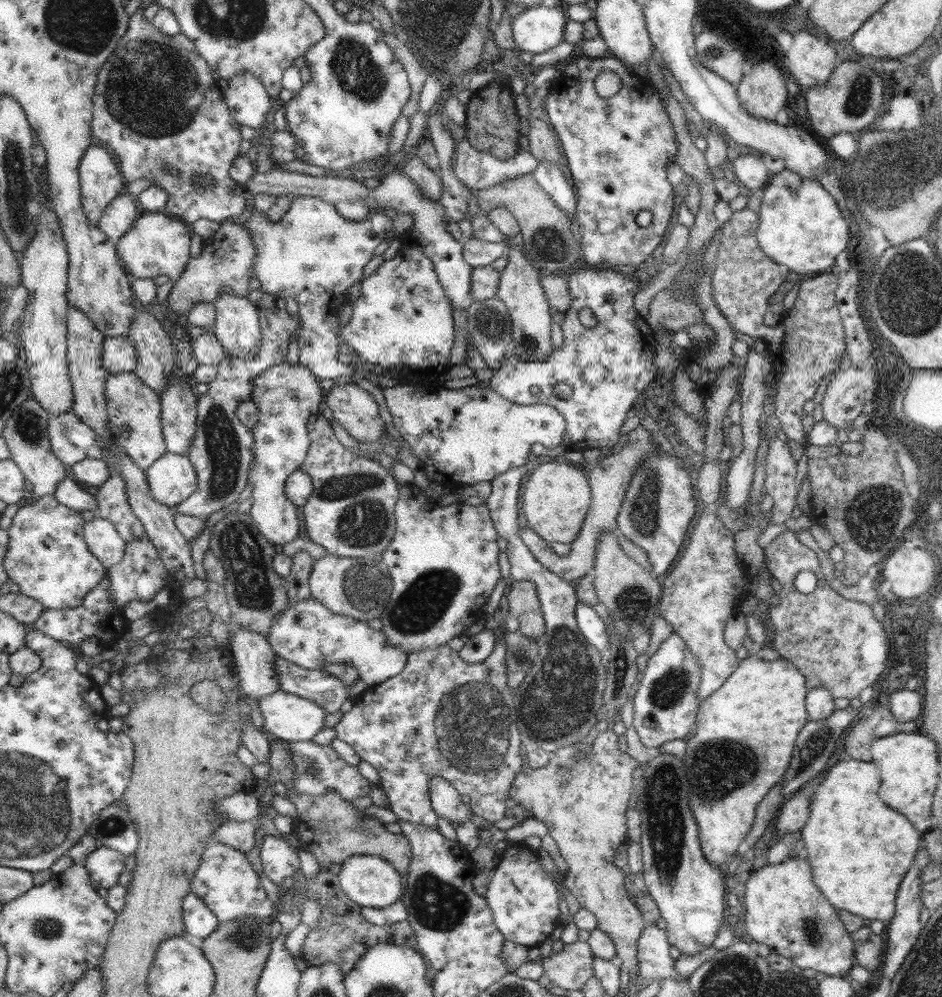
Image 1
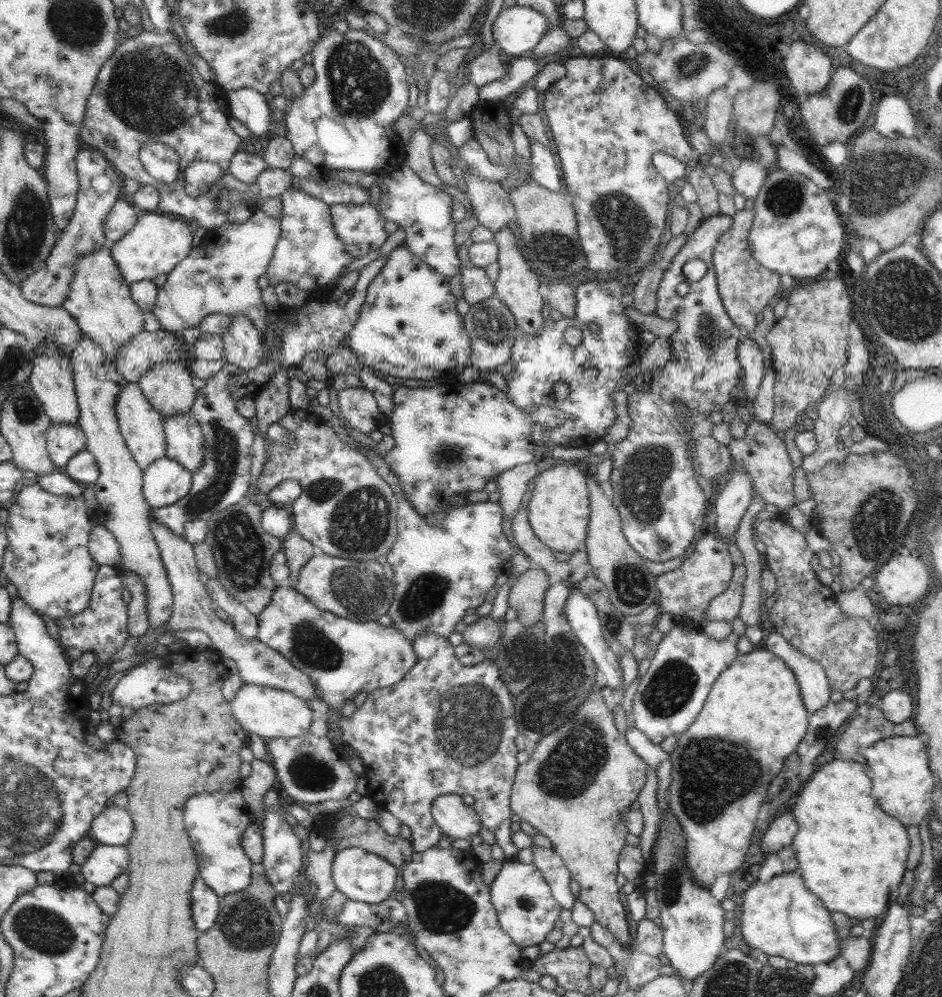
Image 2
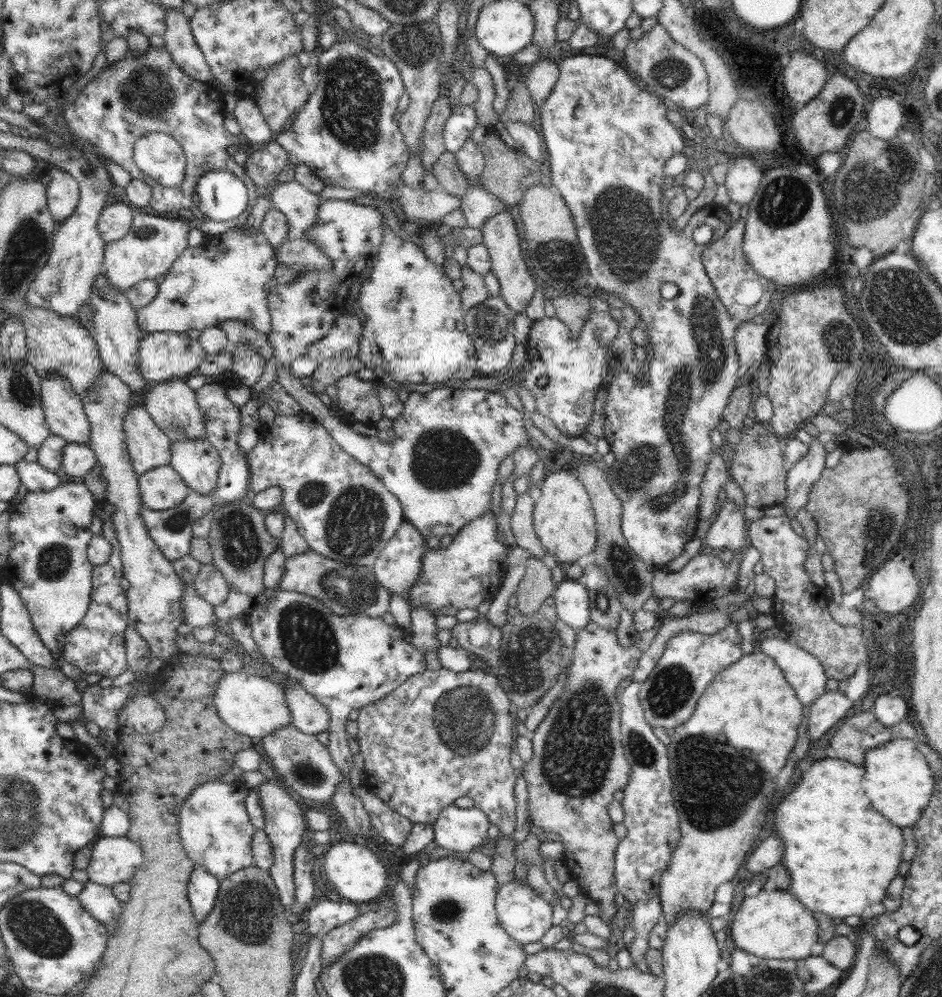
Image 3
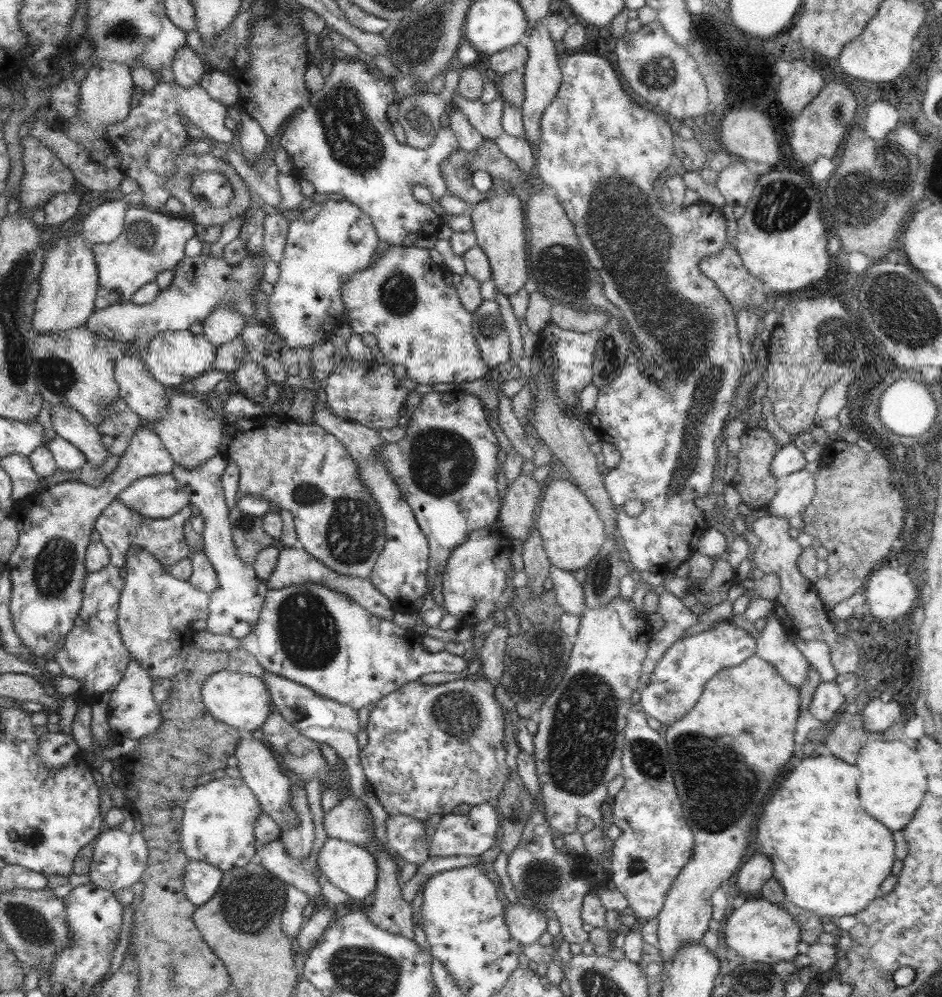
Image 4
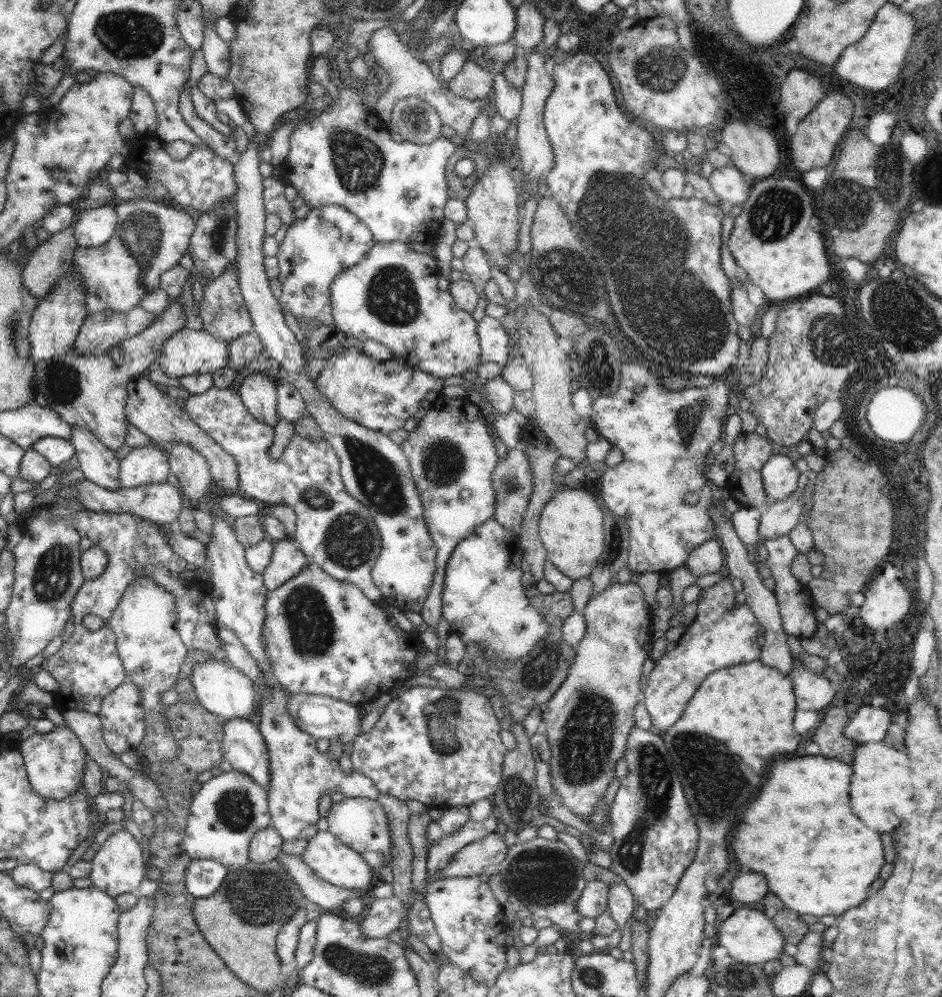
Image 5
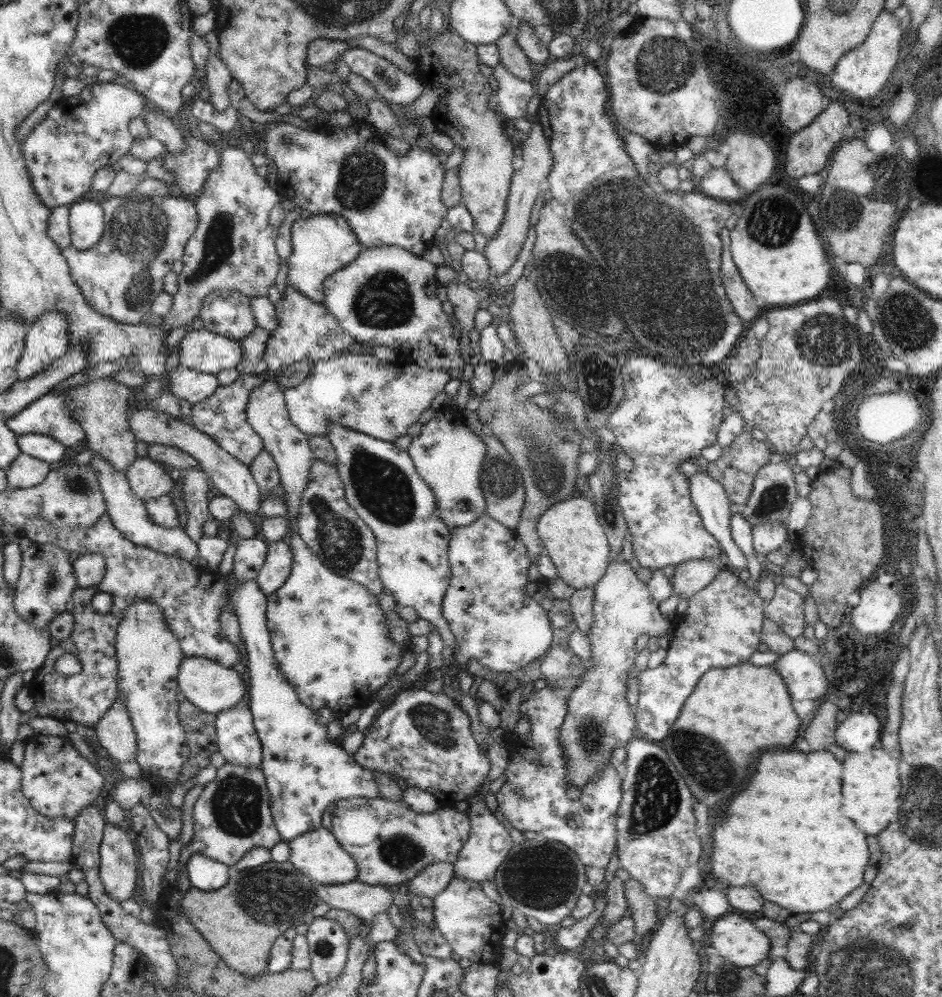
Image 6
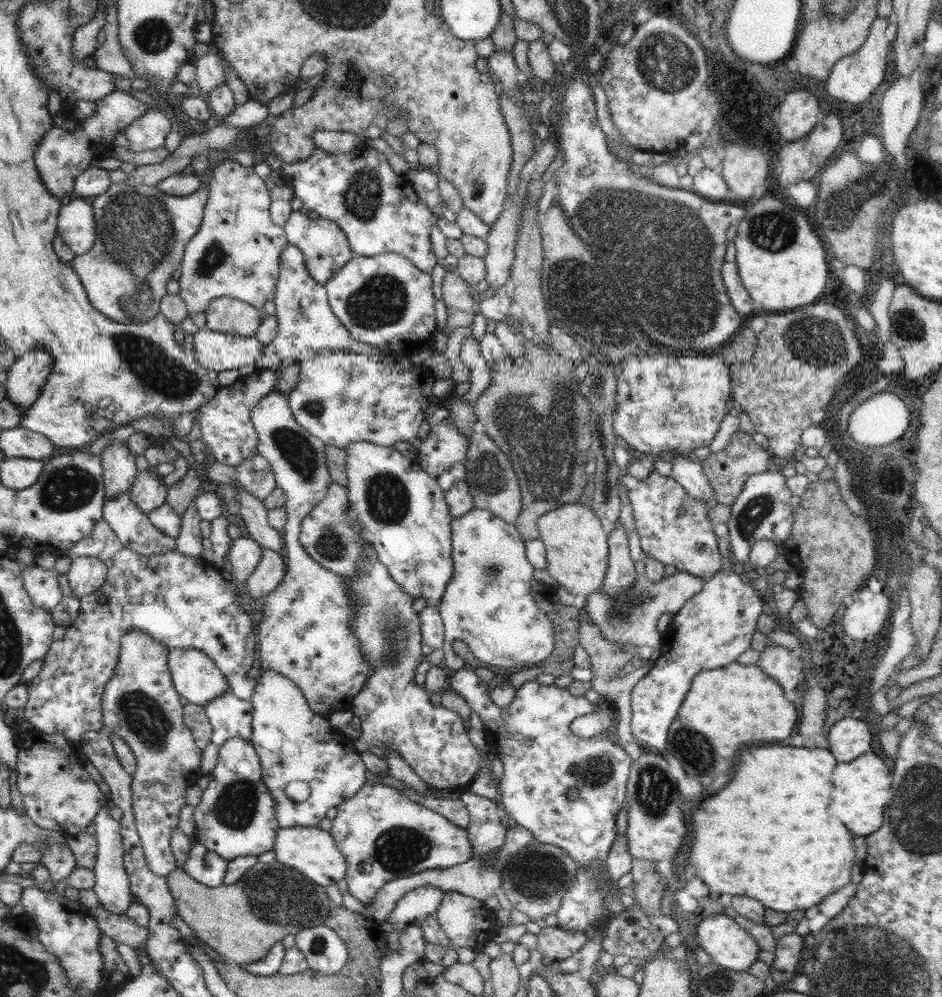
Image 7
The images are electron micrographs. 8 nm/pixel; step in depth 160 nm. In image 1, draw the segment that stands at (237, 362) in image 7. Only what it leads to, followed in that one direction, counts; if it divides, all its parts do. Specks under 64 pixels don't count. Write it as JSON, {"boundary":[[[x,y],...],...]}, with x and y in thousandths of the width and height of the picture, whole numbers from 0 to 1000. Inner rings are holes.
{"boundary":[[[136,337],[111,338],[109,368],[119,375],[140,373],[145,365],[145,351]]]}

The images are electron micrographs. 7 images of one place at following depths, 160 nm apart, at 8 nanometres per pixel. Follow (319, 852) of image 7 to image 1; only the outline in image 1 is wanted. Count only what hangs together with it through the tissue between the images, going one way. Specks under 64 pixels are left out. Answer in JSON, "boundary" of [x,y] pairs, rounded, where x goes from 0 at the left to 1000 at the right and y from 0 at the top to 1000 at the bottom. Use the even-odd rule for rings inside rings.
{"boundary":[[[374,858],[362,867],[360,884],[365,897],[383,910],[408,911],[414,909],[429,897],[429,879],[411,863],[402,859]]]}

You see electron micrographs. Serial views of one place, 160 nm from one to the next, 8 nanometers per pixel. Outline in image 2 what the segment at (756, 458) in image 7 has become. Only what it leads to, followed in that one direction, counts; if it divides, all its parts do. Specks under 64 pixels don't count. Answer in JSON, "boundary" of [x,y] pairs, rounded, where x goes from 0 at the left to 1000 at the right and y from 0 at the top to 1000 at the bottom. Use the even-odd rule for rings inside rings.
{"boundary":[[[801,420],[798,425],[793,426],[791,436],[787,440],[778,439],[777,445],[781,459],[788,457],[788,462],[779,463],[776,472],[789,469],[795,475],[795,480],[799,483],[799,495],[806,495],[813,506],[823,506],[828,513],[845,508],[841,485],[843,468],[832,442],[815,428],[814,424]]]}

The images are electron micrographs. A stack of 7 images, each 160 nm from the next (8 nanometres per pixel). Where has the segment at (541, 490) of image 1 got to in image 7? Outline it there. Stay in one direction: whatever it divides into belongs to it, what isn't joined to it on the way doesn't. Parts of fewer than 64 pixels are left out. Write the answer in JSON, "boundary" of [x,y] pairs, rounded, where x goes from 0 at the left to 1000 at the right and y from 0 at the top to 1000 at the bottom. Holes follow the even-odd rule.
{"boundary":[[[598,506],[579,514],[570,524],[573,542],[580,552],[580,572],[605,596],[624,598],[636,593],[645,571],[645,540],[626,508]]]}

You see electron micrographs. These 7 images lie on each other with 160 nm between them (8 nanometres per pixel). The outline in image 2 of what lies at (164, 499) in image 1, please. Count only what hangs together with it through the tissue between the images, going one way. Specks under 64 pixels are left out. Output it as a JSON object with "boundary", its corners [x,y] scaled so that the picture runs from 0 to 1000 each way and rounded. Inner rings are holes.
{"boundary":[[[178,458],[159,464],[152,471],[152,496],[159,510],[185,507],[203,490],[204,473]]]}

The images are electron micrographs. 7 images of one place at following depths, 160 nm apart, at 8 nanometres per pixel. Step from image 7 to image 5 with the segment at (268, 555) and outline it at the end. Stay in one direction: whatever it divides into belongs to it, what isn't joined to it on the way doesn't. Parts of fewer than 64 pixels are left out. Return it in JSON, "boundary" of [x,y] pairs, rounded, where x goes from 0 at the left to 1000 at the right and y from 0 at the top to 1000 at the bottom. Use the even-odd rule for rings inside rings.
{"boundary":[[[306,541],[290,545],[289,564],[285,566],[279,577],[279,586],[283,593],[292,592],[327,570],[330,562],[321,552],[315,552]]]}

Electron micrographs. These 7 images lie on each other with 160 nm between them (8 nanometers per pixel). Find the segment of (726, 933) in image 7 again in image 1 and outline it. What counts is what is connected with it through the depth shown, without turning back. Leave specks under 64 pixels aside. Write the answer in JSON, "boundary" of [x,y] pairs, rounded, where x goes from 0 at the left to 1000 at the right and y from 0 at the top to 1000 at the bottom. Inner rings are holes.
{"boundary":[[[840,859],[834,865],[812,868],[796,878],[791,889],[790,925],[794,937],[803,945],[814,947],[818,953],[841,963],[846,973],[859,977],[868,974],[879,979],[898,980],[901,973],[909,969],[906,956],[909,946],[896,931],[890,915],[879,907],[875,897],[862,885],[862,871],[856,860]]]}

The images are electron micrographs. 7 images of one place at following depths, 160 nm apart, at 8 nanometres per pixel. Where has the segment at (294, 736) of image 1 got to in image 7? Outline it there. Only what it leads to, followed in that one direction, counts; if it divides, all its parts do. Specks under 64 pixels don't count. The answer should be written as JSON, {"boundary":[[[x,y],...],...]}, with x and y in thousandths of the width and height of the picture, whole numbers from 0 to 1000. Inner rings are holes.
{"boundary":[[[182,650],[178,654],[178,671],[185,692],[202,705],[217,708],[222,702],[243,693],[242,683],[227,664],[210,652],[201,650]]]}

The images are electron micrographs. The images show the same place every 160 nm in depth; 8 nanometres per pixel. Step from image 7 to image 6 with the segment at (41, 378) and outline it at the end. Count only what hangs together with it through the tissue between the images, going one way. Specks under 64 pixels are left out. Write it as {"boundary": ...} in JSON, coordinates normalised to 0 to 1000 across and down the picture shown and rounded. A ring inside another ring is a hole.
{"boundary":[[[63,311],[46,313],[45,316],[40,318],[40,322],[30,328],[27,339],[27,350],[20,362],[17,364],[19,382],[33,379],[33,377],[36,377],[39,373],[42,373],[52,365],[55,365],[59,360],[69,356],[74,345],[73,328],[72,318]]]}

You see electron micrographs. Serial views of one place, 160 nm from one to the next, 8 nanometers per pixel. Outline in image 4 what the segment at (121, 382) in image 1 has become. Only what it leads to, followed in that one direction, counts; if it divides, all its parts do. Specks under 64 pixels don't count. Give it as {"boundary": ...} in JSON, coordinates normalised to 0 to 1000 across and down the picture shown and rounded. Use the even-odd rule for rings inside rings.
{"boundary":[[[151,425],[138,440],[122,471],[105,489],[72,481],[11,505],[13,510],[8,519],[16,524],[20,538],[18,551],[6,566],[12,581],[10,611],[15,632],[22,646],[34,653],[34,660],[41,662],[57,656],[56,646],[68,642],[79,628],[93,576],[90,555],[106,515],[143,481],[162,475],[182,475],[185,467],[183,456],[163,430]]]}

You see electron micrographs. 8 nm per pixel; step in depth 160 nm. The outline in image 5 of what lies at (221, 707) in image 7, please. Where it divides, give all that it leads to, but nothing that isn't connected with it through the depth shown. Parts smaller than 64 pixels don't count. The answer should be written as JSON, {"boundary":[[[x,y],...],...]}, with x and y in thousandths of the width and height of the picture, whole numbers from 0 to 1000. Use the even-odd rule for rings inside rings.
{"boundary":[[[244,721],[237,735],[239,762],[248,772],[266,778],[283,794],[287,782],[285,751],[273,727],[264,721]]]}

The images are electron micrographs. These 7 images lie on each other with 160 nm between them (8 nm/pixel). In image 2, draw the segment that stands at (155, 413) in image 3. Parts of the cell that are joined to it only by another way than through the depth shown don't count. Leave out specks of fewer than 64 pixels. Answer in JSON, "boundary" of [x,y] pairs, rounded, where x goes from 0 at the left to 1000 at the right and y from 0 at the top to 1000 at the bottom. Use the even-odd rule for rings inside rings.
{"boundary":[[[177,361],[165,365],[154,373],[145,386],[153,399],[174,421],[190,413],[202,413],[210,392],[204,386],[204,379],[200,363]]]}

